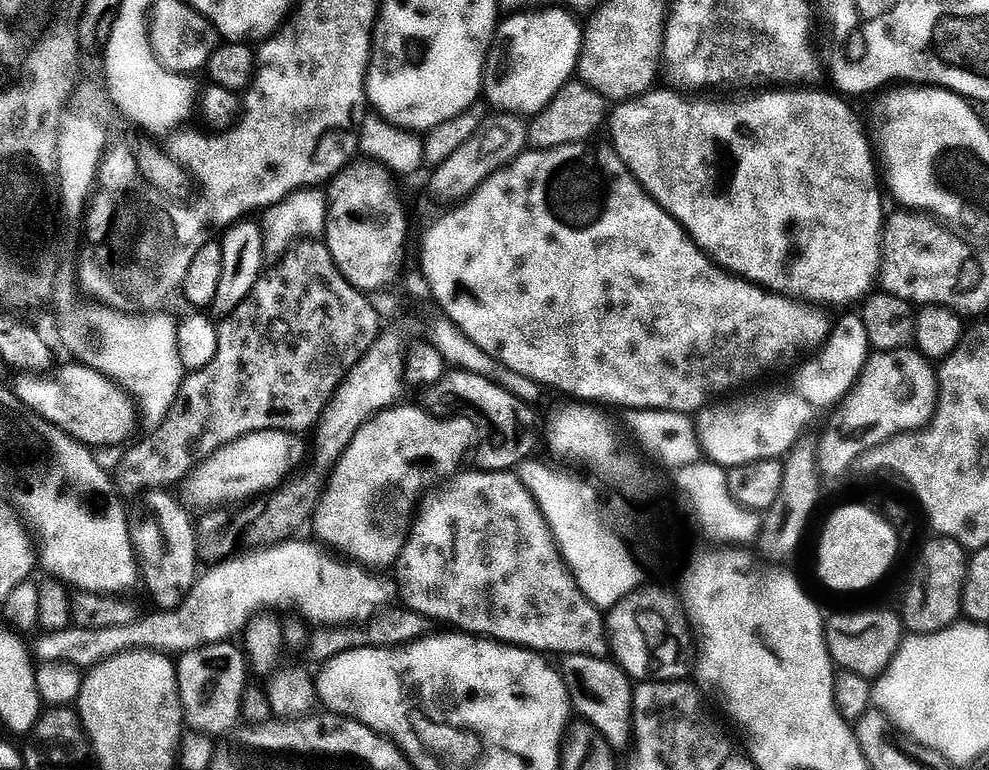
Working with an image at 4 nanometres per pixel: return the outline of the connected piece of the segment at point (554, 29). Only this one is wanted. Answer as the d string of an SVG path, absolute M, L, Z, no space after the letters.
M563 6L542 8L524 10L509 15L512 17L503 21L503 35L505 32L512 39L512 49L508 52L508 73L486 92L486 100L488 96L494 107L529 118L543 112L577 75L580 51L584 49L585 25L579 24L569 9Z

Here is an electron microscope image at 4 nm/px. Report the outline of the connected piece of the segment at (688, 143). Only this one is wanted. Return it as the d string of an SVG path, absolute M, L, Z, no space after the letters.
M653 90L644 96L639 96L637 100L626 100L617 103L611 109L610 114L616 117L616 136L620 136L620 151L616 155L624 152L620 160L627 166L628 171L635 176L639 184L648 191L656 203L663 206L676 221L683 226L684 231L691 236L697 246L704 251L712 261L719 264L721 268L729 271L734 276L739 276L742 280L748 280L752 284L758 284L761 288L768 289L769 292L778 292L782 296L789 297L797 302L807 302L812 306L822 306L818 304L856 304L868 300L873 295L873 291L868 289L868 284L872 284L872 272L876 272L876 260L880 260L880 213L886 210L886 203L880 197L880 184L876 181L876 160L872 157L872 148L868 145L868 136L864 133L864 128L860 125L858 117L852 113L852 108L847 99L839 95L831 96L828 92L804 92L808 90L792 90L796 92L776 92L780 90L764 90L768 92L756 92L753 96L740 96L737 100L691 100L691 95L676 92L659 92Z

